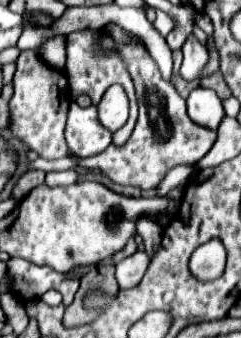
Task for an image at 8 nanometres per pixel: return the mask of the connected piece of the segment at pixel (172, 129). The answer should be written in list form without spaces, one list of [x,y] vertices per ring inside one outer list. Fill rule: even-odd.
[[[105,30],[103,32],[103,44],[107,48],[115,48],[123,56],[123,62],[127,64],[127,72],[135,84],[137,104],[139,104],[139,120],[135,124],[135,130],[127,144],[113,146],[103,150],[97,156],[91,158],[77,158],[77,164],[89,170],[101,170],[103,176],[109,180],[123,184],[123,186],[139,186],[141,190],[155,190],[159,182],[165,178],[167,170],[177,164],[197,164],[213,146],[217,132],[203,128],[189,120],[185,112],[185,102],[177,94],[175,86],[161,78],[157,64],[149,56],[145,44],[141,38],[133,36],[131,42],[119,44],[115,42]]]

